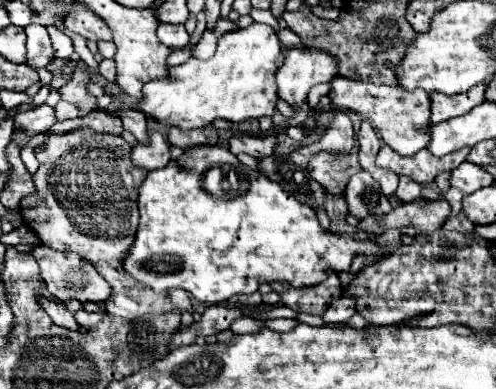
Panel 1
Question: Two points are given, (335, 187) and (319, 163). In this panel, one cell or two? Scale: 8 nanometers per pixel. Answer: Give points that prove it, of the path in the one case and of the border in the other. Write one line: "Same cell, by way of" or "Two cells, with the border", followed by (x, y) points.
Same cell, by way of (324, 180)

